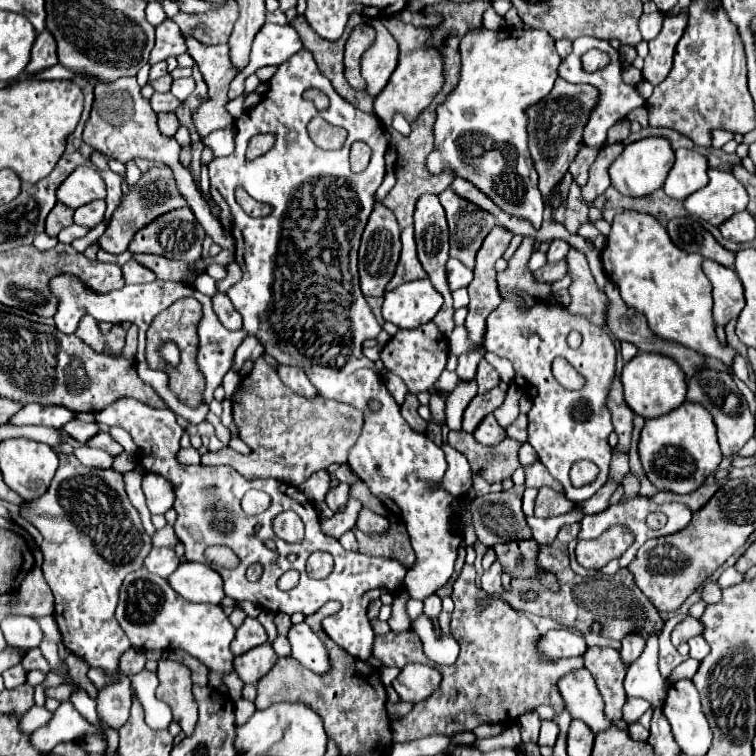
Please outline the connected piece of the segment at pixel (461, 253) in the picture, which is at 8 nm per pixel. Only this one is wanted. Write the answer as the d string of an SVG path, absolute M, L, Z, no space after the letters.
M445 189L441 195L441 205L447 213L449 231L451 231L451 257L459 259L465 267L473 269L475 255L487 237L487 233L495 227L495 217L477 209L477 205L469 205L469 201L461 201L461 197L453 197L451 189Z

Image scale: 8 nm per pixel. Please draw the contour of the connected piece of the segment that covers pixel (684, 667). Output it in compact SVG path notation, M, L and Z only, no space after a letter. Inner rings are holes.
M687 659L687 661L683 661L683 663L669 675L669 681L691 679L691 677L697 673L697 667L699 667L699 663L697 663L695 659Z

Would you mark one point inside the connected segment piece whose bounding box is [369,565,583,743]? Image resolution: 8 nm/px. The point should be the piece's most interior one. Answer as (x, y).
(498, 676)

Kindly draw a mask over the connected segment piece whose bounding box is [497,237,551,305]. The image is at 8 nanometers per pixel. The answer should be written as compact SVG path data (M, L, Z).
M523 237L519 249L515 255L509 259L509 267L503 273L497 273L497 283L499 283L499 293L503 301L515 301L517 305L523 303L523 293L527 295L537 295L537 299L549 299L551 289L549 285L539 285L533 281L531 271L527 271L525 263L529 261L533 253L533 237Z

